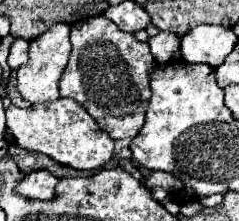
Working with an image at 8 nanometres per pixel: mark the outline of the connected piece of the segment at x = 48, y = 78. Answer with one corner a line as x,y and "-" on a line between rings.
59,22
59,24
53,24
41,36
31,40
29,62
17,70
17,90
29,104
49,102
49,100
59,98
59,78
63,74
63,68
65,68
69,52
71,52
69,32
71,32
71,26

